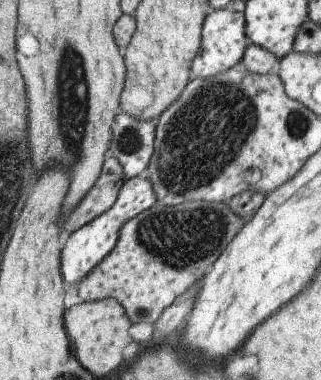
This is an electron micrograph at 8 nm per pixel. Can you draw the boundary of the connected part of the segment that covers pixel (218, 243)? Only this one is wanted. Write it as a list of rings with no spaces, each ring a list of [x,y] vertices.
[[[184,201],[174,206],[154,203],[124,222],[110,253],[78,283],[78,297],[83,302],[112,298],[122,306],[130,323],[154,323],[178,295],[182,295],[196,279],[200,279],[200,275],[204,275],[204,271],[208,271],[242,225],[242,219],[238,219],[223,202]]]

